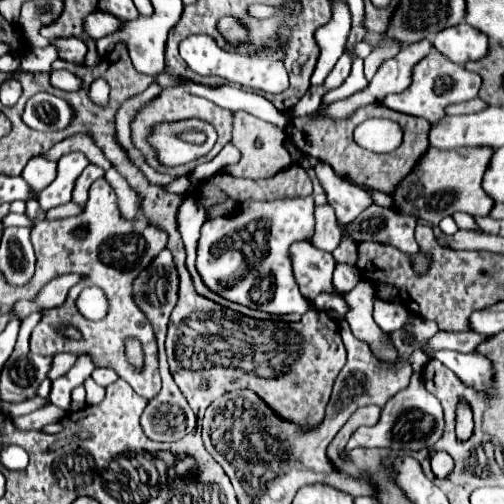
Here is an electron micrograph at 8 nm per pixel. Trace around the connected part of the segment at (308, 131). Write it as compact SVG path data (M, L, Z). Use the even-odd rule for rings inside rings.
M369 104L359 108L351 118L347 120L329 120L327 117L318 116L317 112L302 117L302 120L293 120L291 126L287 126L287 134L289 130L293 130L291 140L294 145L304 155L317 158L320 161L327 162L335 170L338 176L349 178L355 184L365 184L369 188L377 188L381 192L391 192L415 166L415 162L425 154L425 150L429 148L427 144L427 130L429 130L429 122L425 118L415 118L415 116L407 116L407 114L399 114L389 110L383 104ZM366 118L391 118L393 122L397 122L403 130L403 142L397 150L387 152L387 154L375 154L369 150L363 150L361 146L357 146L353 142L353 130L357 124L361 124Z

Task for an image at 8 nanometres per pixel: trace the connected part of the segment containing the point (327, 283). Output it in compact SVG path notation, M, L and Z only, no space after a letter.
M311 242L291 244L291 264L295 282L305 300L313 302L321 292L335 294L333 266L335 260L329 252L315 248Z

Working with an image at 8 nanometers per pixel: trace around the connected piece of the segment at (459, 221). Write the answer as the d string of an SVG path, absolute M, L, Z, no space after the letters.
M453 214L453 220L455 220L455 224L461 228L461 230L473 230L473 232L479 232L479 226L475 224L475 220L473 220L473 216L469 216L469 214Z

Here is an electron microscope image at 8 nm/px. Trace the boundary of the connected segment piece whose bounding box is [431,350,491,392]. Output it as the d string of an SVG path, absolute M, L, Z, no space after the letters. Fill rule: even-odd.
M435 350L435 352L431 352L431 358L443 362L465 384L473 386L475 390L483 392L491 384L491 362L475 352L459 354L459 352L451 352L451 350Z

